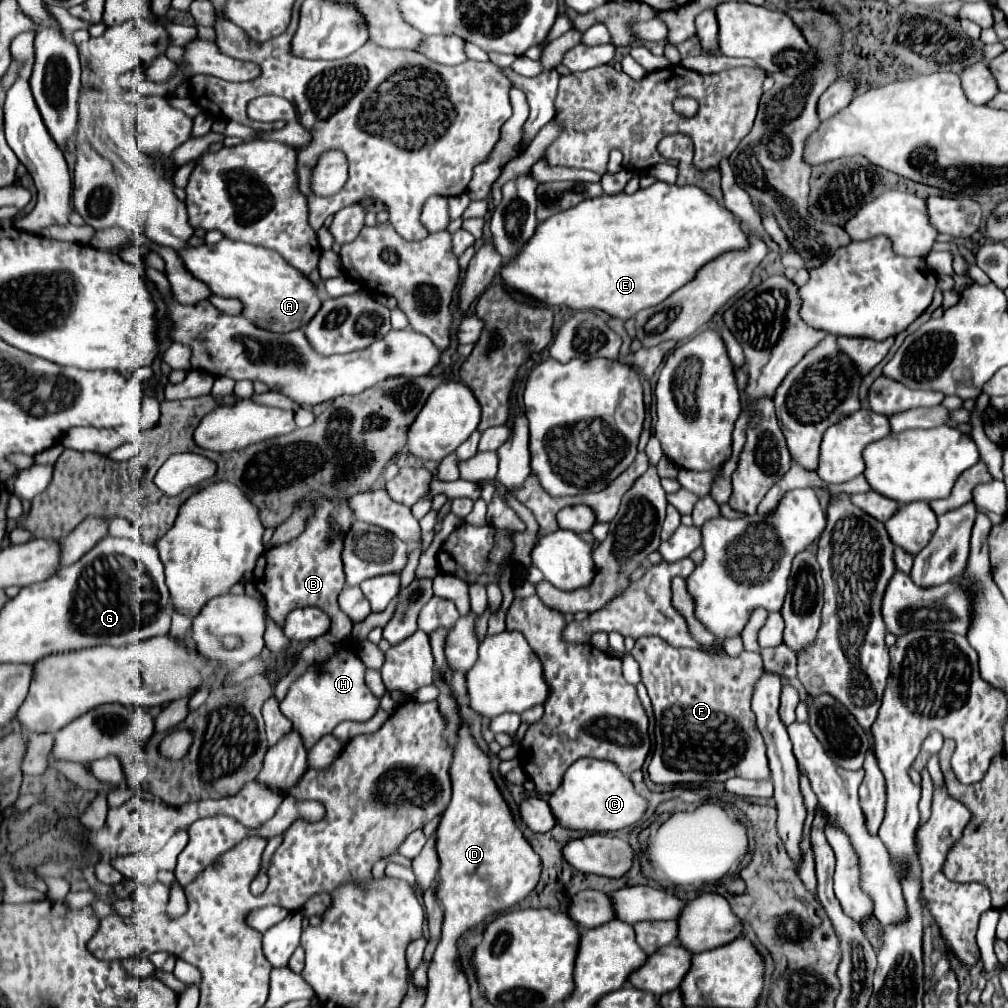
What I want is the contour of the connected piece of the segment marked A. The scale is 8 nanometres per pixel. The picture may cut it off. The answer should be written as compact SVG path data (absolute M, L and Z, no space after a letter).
M222 239L214 245L178 249L178 257L186 271L206 283L214 295L226 299L240 299L244 303L242 315L254 325L284 333L304 327L320 309L320 293L306 275L290 267L276 251L262 249L250 243Z

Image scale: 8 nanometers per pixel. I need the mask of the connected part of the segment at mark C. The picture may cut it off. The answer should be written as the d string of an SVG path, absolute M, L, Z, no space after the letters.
M578 759L572 763L558 789L548 797L548 805L558 825L588 833L608 833L634 827L646 811L646 801L634 791L632 781L622 775L614 763L600 759Z

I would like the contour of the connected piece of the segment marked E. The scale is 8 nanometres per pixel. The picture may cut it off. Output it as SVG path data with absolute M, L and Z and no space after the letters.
M658 181L632 195L616 193L586 199L578 203L578 207L570 207L570 211L562 211L542 221L530 243L526 243L510 263L502 265L500 277L508 289L514 289L546 307L564 305L576 311L600 309L626 321L638 311L662 303L684 283L694 279L702 265L724 251L746 247L748 239L740 223L724 205L714 201L714 197L692 185L676 187Z

